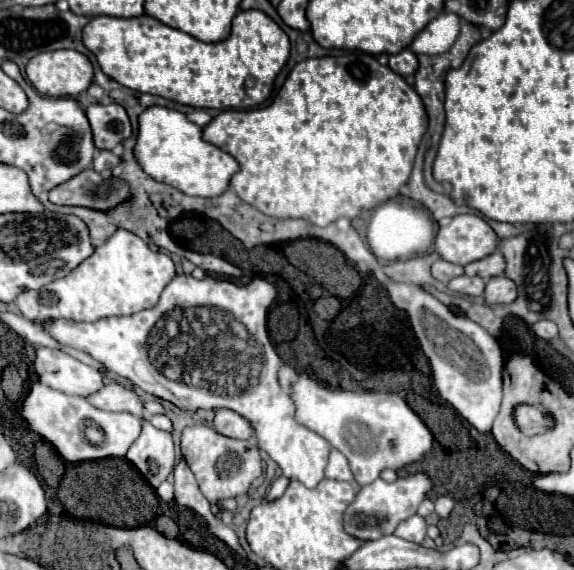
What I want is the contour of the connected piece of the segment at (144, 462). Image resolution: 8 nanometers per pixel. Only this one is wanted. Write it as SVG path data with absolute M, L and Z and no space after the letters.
M143 423L143 431L127 451L127 459L157 489L175 467L175 444L167 431Z

